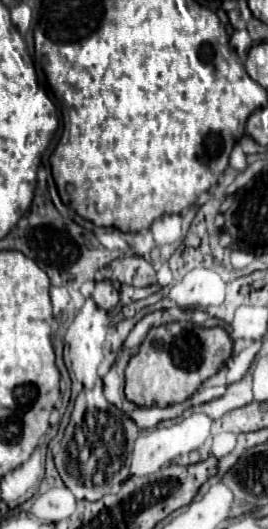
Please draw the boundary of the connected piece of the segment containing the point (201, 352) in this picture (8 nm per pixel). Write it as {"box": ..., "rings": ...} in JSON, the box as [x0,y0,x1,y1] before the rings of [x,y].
{"box":[125,321,233,407],"rings":[[[183,321],[153,327],[139,353],[129,361],[125,371],[125,395],[131,403],[139,407],[167,407],[189,399],[205,379],[213,377],[223,363],[229,359],[233,341],[223,327],[199,327]]]}

